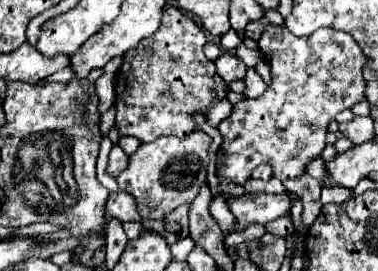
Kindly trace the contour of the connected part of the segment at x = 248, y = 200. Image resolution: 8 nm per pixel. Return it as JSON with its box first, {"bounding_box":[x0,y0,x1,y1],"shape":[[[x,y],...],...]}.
{"bounding_box":[228,194,290,232],"shape":[[[244,194],[228,198],[228,208],[236,218],[234,232],[248,228],[250,224],[268,224],[290,210],[290,198],[286,194]]]}

